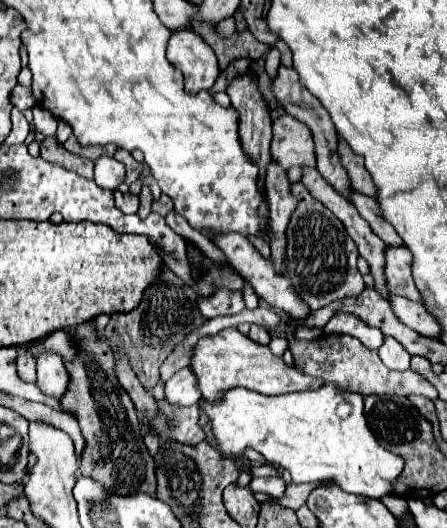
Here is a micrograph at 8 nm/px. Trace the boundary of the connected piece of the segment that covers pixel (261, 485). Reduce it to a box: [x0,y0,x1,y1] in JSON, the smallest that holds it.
[249,477,285,497]

